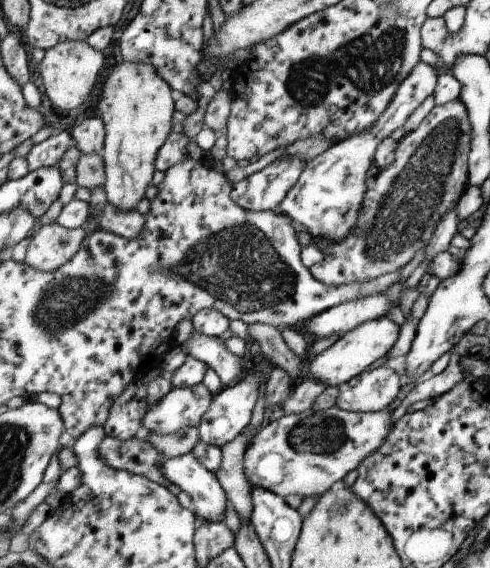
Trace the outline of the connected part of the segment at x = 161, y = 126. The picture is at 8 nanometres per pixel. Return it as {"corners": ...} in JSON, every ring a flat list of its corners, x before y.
{"corners":[[125,60,110,71,101,93,98,109,105,123,106,139,100,154,106,165,106,195,120,211,130,211,146,198,148,185,154,181,158,153,172,133,177,93,158,75,154,65]]}

